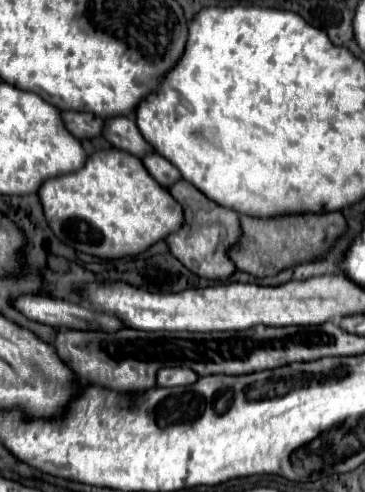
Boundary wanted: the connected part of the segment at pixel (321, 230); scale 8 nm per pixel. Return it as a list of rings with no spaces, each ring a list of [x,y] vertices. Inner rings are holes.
[[[326,212],[326,214],[282,214],[282,216],[268,216],[268,218],[254,218],[254,216],[240,216],[240,242],[228,250],[228,258],[234,266],[242,272],[248,272],[256,278],[274,276],[280,270],[294,266],[304,260],[312,260],[326,252],[332,240],[342,234],[346,228],[344,216],[340,212]],[[288,226],[290,226],[290,240],[288,240]]]

